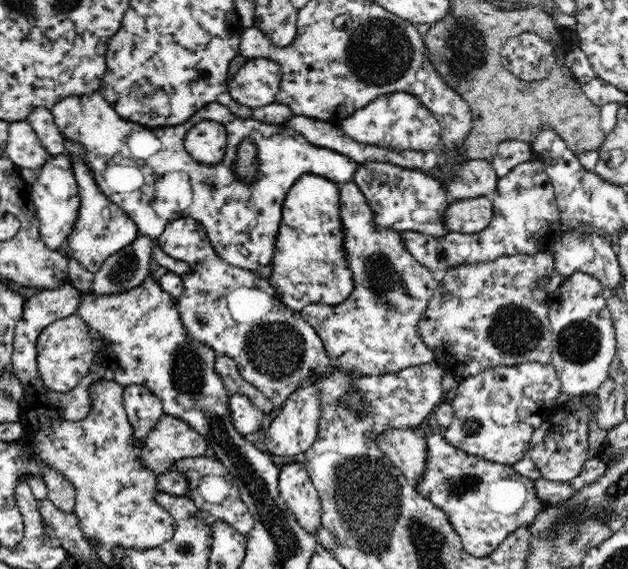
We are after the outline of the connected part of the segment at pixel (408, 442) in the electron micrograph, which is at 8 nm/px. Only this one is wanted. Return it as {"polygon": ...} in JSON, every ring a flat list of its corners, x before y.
{"polygon":[[423,428,389,430,381,435,379,448,412,486,419,485,428,473,427,432]]}

